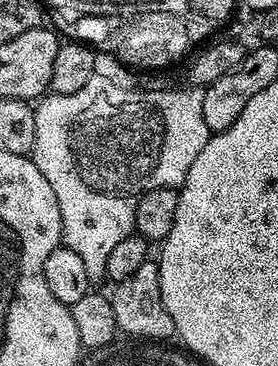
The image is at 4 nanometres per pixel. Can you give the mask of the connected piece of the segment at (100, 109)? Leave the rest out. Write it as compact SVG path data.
M95 76L91 80L87 80L87 84L83 84L83 88L79 88L79 92L71 92L70 94L50 93L36 103L35 148L31 155L34 164L39 168L39 172L43 172L43 177L47 179L47 184L51 184L51 189L55 192L55 200L59 200L61 241L67 248L71 248L71 252L75 252L83 259L83 265L87 268L87 276L90 280L105 278L107 256L111 256L111 251L115 249L115 244L119 244L119 240L123 240L129 234L134 233L135 208L143 195L160 186L180 187L191 168L191 164L195 164L195 156L199 156L199 152L203 152L203 144L207 144L207 140L211 137L207 123L203 120L204 89L141 90L142 88L121 86L109 76L101 77Z

